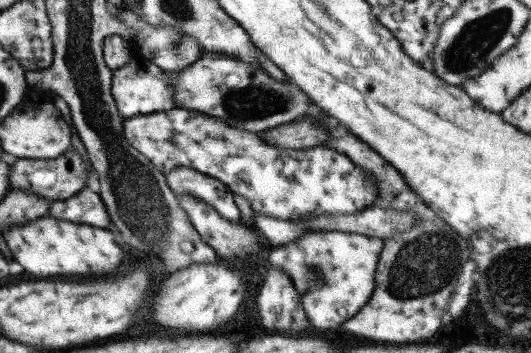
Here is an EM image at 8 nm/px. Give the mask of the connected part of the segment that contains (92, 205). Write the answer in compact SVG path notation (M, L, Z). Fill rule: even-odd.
M86 187L77 191L73 197L54 200L48 206L46 215L102 229L111 223L99 194Z

